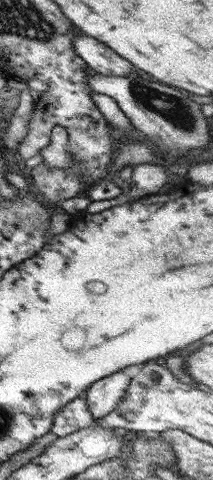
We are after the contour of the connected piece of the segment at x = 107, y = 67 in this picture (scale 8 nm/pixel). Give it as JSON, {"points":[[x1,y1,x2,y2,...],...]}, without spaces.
{"points":[[75,37,72,46,74,52,85,61,89,69,101,75,126,76,127,73,133,73,135,69,129,61,115,55,103,43,97,45,97,41,91,37]]}

